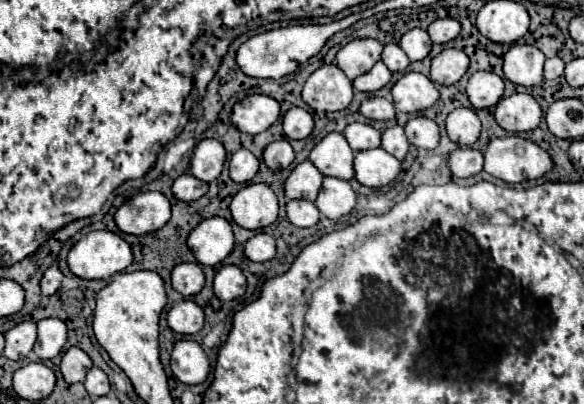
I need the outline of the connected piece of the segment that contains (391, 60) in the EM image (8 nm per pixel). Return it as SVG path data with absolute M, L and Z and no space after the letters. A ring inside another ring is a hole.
M387 44L381 56L383 64L391 70L391 72L405 72L409 66L409 58L407 54L397 46L397 44Z

